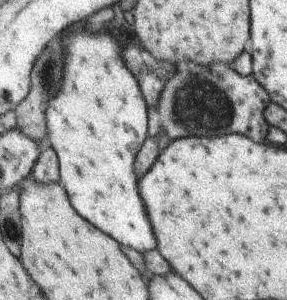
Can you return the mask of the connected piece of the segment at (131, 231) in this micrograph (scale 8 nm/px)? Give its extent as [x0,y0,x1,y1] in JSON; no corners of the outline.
[47,33,157,254]

